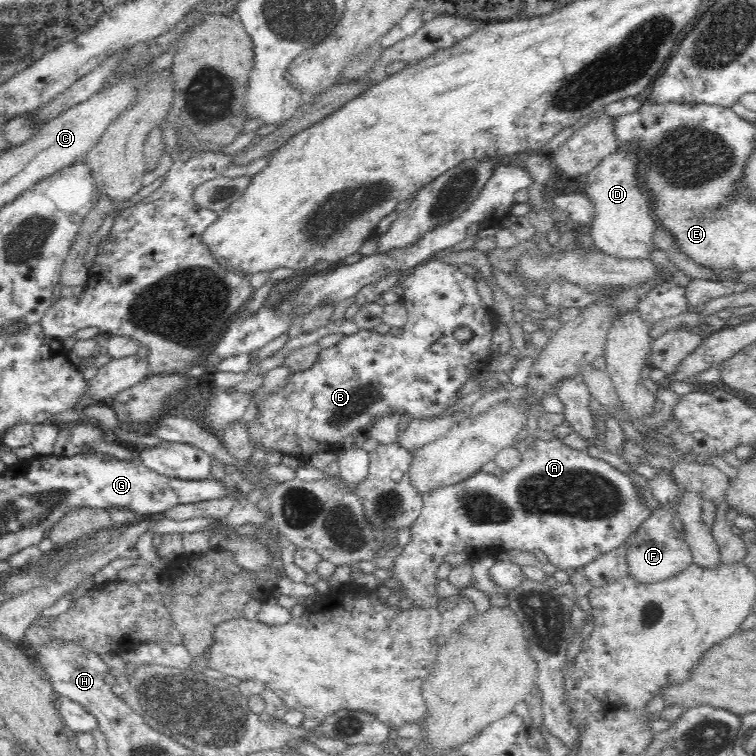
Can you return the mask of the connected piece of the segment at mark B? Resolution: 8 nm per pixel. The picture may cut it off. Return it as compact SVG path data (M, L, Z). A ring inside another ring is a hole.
M431 259L426 263L420 264L417 268L402 278L398 284L403 288L402 301L407 308L407 322L404 324L404 332L401 336L393 336L390 333L378 334L374 330L360 330L356 334L346 335L337 344L332 347L324 348L318 355L318 360L308 369L292 373L285 385L275 393L266 393L266 391L259 390L254 394L252 403L256 407L257 417L254 417L249 423L247 423L247 429L250 435L250 440L253 446L259 444L267 453L268 452L280 452L286 456L306 456L316 452L326 451L335 452L340 451L342 447L342 440L346 436L354 434L360 427L370 424L370 421L375 416L385 416L389 411L405 410L414 419L425 419L432 417L441 417L444 414L444 410L448 410L450 406L458 404L460 402L460 396L458 396L458 390L473 378L474 372L477 374L480 371L487 369L489 361L491 360L494 352L492 350L492 332L495 324L493 323L488 308L483 302L478 291L476 291L476 281L472 276L466 276L464 272L460 272L458 266L451 266L450 264L444 264L438 259ZM460 326L466 326L473 331L473 338L468 343L460 343L454 337L454 332L460 328Z

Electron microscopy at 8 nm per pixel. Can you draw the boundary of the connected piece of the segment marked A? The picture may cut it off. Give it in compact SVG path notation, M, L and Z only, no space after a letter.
M535 438L533 445L530 445L522 453L521 461L518 465L519 466L516 466L516 468L506 473L496 472L486 474L486 472L478 472L471 478L462 480L460 484L452 484L446 486L446 488L434 488L434 490L424 498L420 516L414 521L414 524L410 526L411 541L403 547L402 553L396 556L394 566L388 568L389 571L392 571L391 577L396 577L400 580L401 586L398 590L400 590L400 596L402 596L402 598L411 598L414 601L414 607L424 607L426 609L437 607L437 604L444 600L444 598L436 593L436 587L434 587L438 567L448 559L447 554L462 550L466 551L472 557L480 558L482 556L492 557L504 549L532 553L534 548L538 548L538 550L542 550L542 552L546 554L549 558L549 562L553 564L556 570L569 572L576 568L580 569L586 566L586 564L590 564L590 562L598 558L598 556L606 554L606 552L610 552L610 550L614 550L614 548L620 548L622 544L629 544L632 536L636 534L636 530L638 530L638 528L642 526L642 522L650 516L651 510L644 499L638 495L636 485L634 485L630 476L627 476L624 472L620 472L620 470L617 470L603 459L589 456L586 451L570 448L568 445L565 445L560 438L552 440Z

